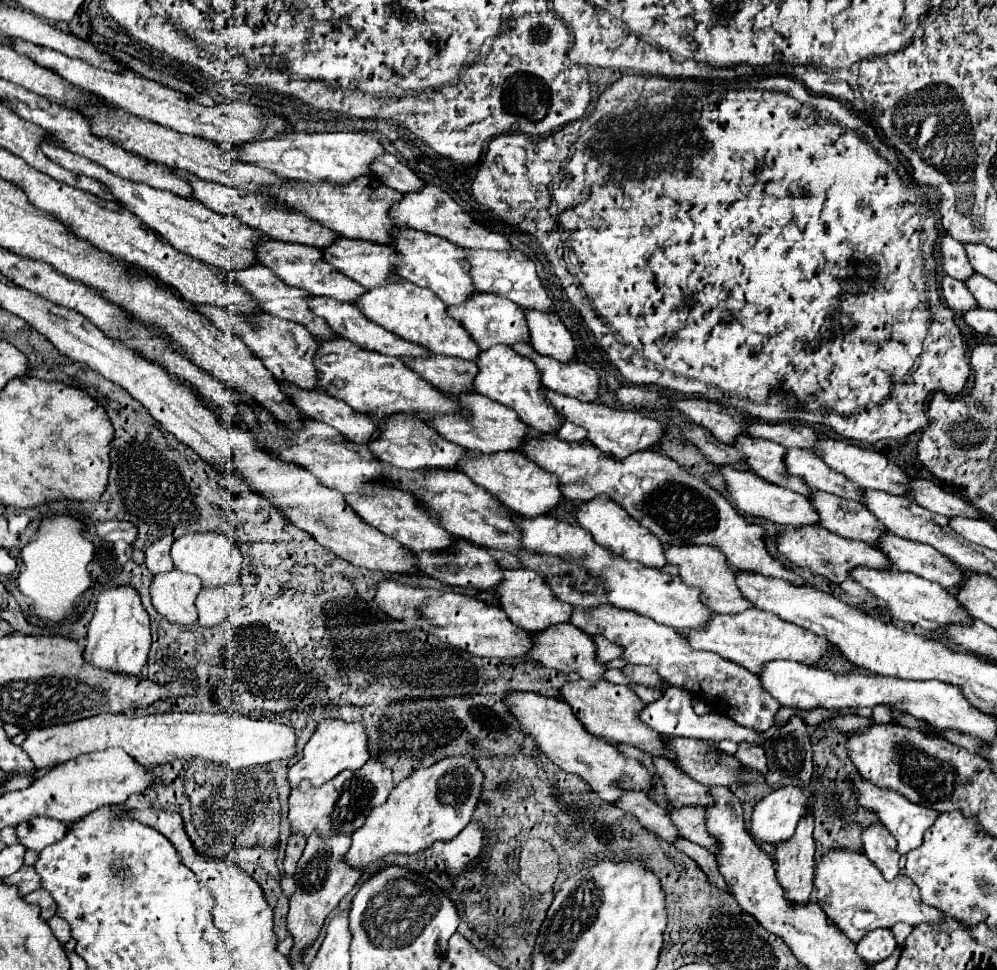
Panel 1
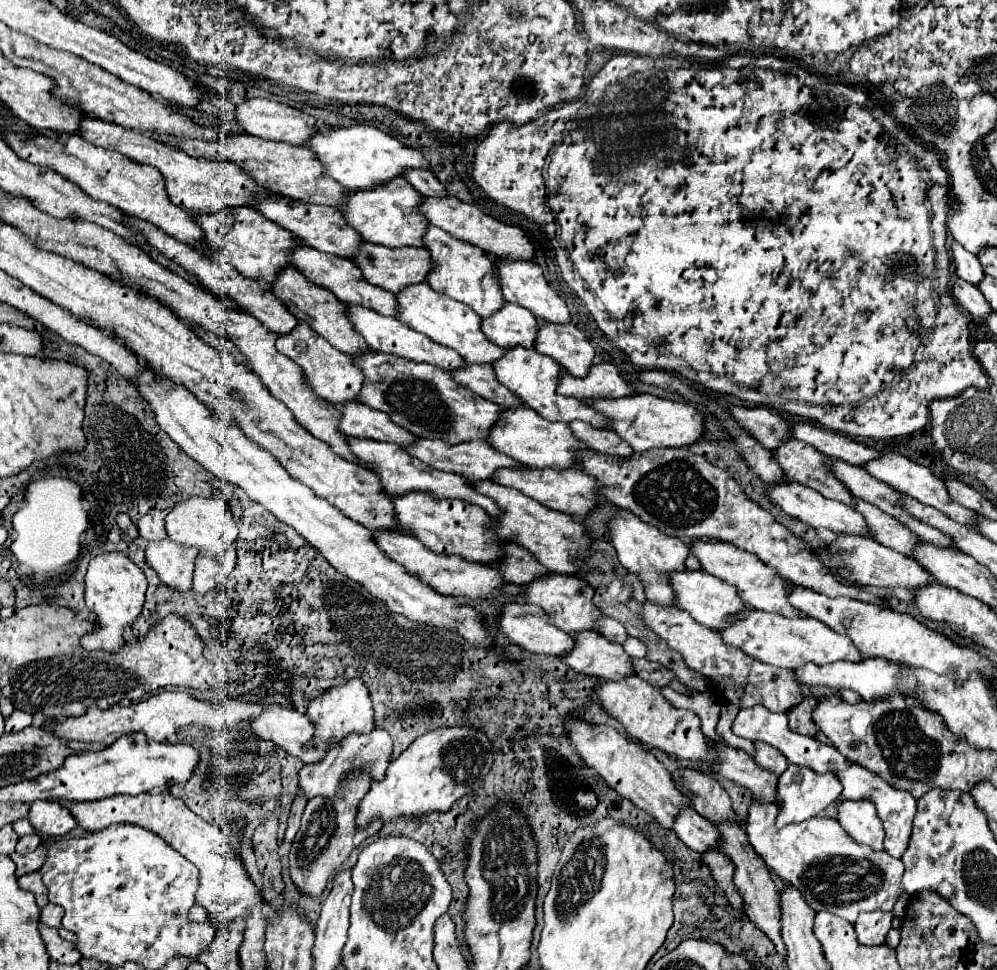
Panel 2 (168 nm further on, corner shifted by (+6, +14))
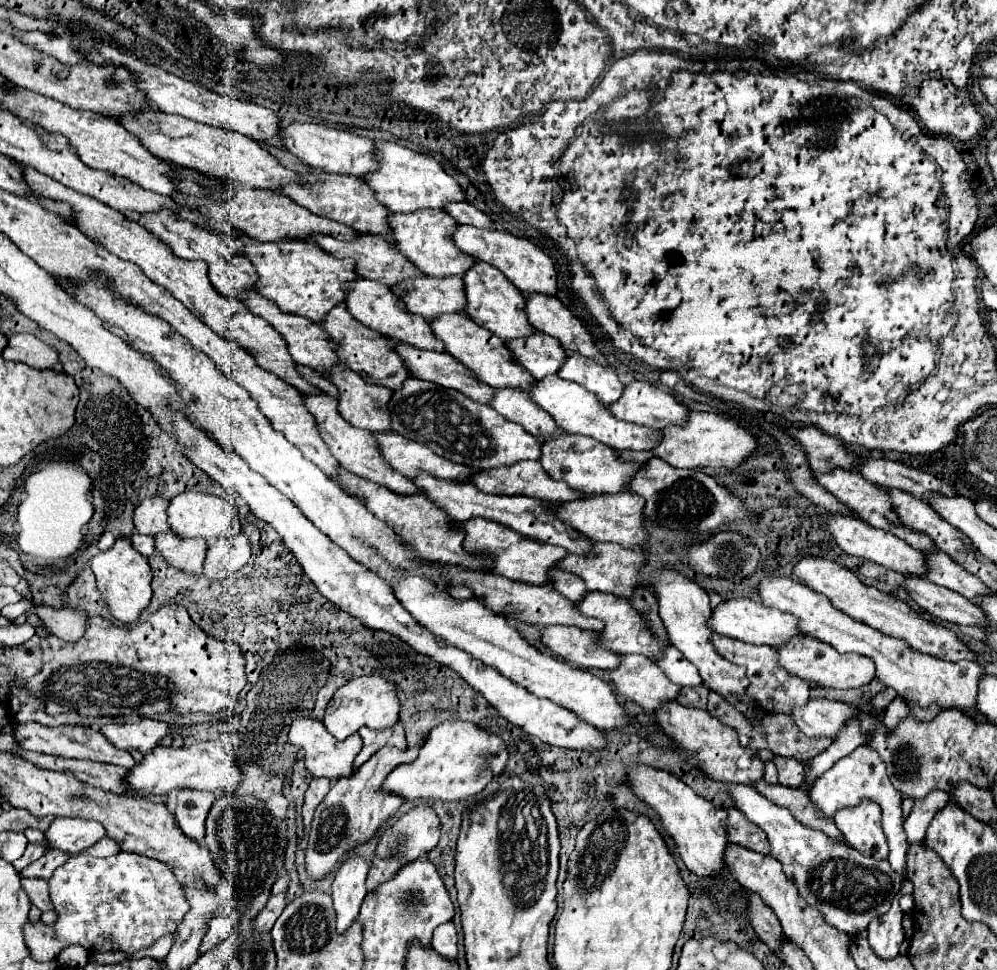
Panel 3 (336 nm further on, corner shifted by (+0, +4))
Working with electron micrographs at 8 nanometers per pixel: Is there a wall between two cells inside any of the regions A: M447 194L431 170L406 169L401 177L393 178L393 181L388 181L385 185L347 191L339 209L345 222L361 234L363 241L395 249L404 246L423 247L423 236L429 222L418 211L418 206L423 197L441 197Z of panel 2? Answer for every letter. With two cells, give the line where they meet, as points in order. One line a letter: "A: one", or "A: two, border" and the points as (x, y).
A: two, border (401, 176), (412, 185), (423, 196)

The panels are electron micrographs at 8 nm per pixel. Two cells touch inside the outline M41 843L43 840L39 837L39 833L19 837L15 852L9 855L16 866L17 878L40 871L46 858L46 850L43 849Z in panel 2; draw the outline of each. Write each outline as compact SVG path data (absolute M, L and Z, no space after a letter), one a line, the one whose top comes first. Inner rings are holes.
M39 833L27 834L27 836L19 837L18 843L16 843L15 851L17 854L23 855L30 853L38 848L43 843L43 840L39 837Z
M42 845L27 854L17 854L16 851L9 855L12 862L16 866L15 875L17 878L20 876L25 876L25 874L31 874L31 872L40 871L40 868L44 865L46 858L46 850L43 849Z

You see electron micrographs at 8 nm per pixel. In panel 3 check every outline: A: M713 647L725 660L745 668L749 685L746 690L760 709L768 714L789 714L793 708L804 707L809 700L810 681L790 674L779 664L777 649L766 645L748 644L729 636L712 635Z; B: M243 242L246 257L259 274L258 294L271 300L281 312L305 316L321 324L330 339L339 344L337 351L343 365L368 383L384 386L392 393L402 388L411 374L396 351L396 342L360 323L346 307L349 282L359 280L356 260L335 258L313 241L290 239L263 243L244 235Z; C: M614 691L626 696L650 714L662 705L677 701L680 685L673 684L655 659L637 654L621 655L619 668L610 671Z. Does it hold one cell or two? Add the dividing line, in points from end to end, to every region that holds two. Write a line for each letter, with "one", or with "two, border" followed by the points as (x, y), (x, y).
A: one
B: two, border (344, 303), (338, 303), (325, 316), (321, 325)
C: one

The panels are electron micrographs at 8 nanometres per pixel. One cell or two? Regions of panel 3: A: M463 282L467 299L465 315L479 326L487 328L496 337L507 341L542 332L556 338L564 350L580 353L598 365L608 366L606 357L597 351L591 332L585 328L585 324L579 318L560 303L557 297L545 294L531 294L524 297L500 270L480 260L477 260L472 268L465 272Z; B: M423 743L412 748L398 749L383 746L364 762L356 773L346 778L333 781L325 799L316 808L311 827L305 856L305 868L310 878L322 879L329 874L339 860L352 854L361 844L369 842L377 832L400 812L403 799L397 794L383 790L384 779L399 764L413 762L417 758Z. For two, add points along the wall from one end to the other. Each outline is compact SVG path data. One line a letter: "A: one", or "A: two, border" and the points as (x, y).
A: two, border (526, 297), (524, 309), (527, 320), (537, 331)
B: one

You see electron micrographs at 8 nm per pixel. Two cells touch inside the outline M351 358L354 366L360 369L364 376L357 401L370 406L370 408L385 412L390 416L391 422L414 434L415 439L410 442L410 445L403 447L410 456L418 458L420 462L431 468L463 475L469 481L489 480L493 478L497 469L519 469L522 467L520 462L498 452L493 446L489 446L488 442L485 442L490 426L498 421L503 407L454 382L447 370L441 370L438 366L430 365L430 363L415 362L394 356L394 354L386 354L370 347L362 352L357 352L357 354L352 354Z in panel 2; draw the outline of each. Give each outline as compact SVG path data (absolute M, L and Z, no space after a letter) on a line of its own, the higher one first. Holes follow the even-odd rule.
M367 348L351 355L364 381L357 401L381 410L414 437L441 438L449 445L485 440L503 407L454 382L447 370Z
M415 437L410 445L404 445L404 451L414 458L418 458L420 462L427 464L431 468L437 468L444 472L463 475L469 481L485 481L493 478L493 474L497 469L509 468L519 469L522 467L520 462L516 462L506 456L506 454L498 452L493 446L489 446L485 440L460 442L457 445L449 445L441 438Z

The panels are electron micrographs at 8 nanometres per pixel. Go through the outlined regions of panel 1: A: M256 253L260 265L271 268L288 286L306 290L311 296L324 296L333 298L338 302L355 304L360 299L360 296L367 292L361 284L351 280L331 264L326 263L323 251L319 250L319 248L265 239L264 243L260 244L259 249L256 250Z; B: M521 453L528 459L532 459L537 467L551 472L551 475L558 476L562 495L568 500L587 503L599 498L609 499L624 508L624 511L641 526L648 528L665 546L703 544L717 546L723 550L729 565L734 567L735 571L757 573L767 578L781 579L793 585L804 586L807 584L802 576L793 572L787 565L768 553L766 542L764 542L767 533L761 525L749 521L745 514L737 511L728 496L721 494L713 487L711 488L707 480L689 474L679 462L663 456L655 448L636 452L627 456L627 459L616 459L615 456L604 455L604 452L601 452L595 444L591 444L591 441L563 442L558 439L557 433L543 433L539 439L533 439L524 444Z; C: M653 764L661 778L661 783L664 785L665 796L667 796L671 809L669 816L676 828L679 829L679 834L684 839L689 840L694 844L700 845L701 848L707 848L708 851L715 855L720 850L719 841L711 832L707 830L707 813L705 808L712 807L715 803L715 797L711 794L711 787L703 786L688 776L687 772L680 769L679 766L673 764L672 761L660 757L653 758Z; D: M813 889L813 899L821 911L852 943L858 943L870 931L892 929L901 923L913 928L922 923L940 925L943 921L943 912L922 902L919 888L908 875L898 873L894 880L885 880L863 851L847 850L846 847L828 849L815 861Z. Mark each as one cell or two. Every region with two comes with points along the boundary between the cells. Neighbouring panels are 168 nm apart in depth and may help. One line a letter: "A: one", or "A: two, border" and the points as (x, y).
A: one
B: one
C: two, border (672, 808), (685, 806), (701, 806), (704, 808)
D: one

